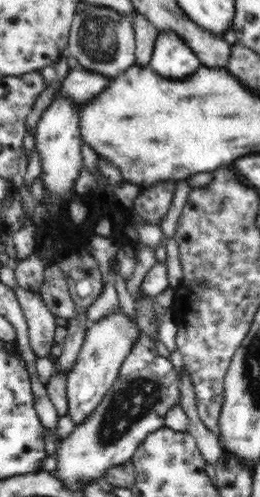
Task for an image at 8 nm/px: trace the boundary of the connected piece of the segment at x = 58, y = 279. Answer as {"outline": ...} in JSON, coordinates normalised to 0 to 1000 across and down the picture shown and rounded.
{"outline":[[[215,529],[177,539],[154,594],[208,636],[254,642],[292,636],[292,610],[277,606],[254,557]]]}

